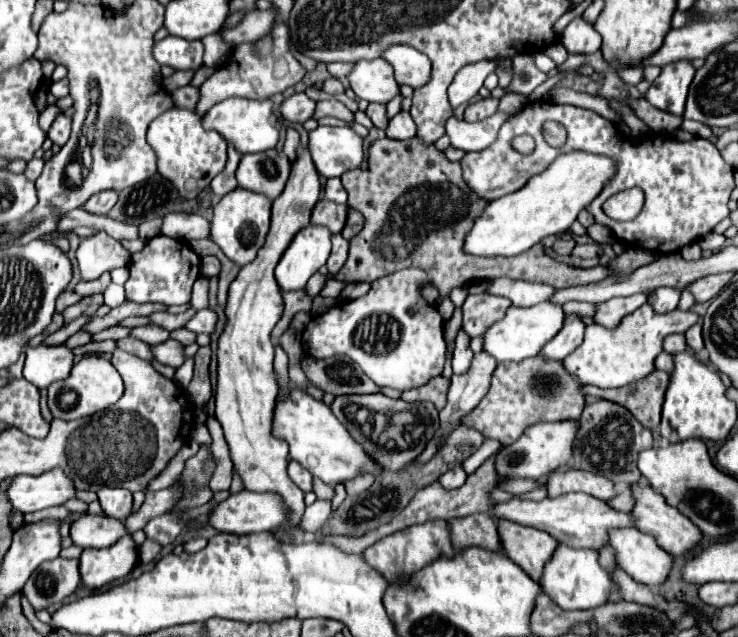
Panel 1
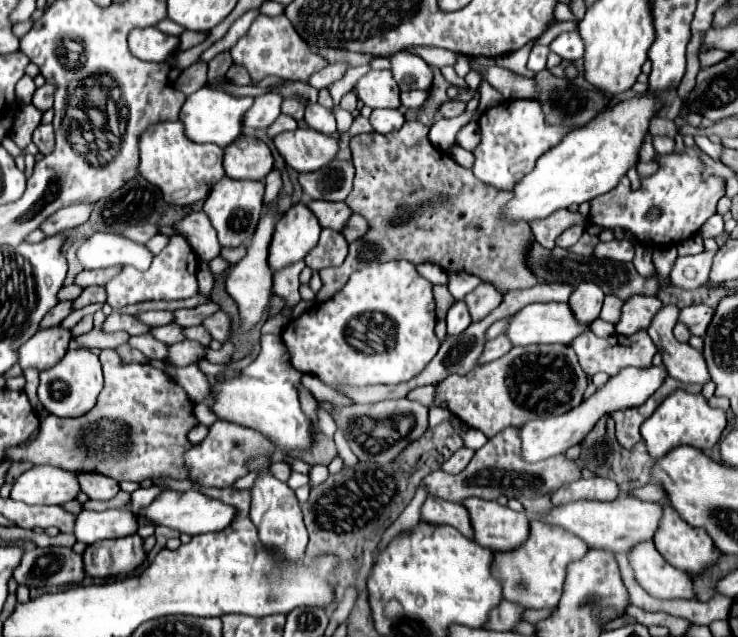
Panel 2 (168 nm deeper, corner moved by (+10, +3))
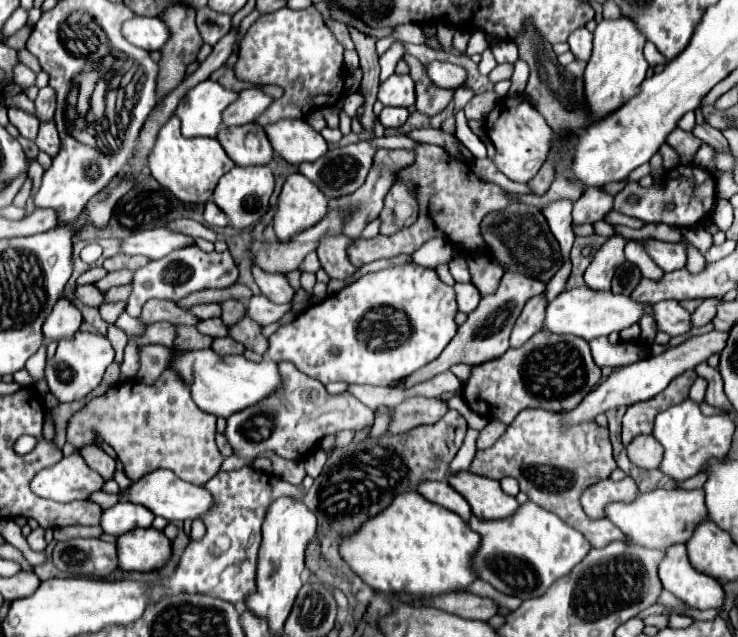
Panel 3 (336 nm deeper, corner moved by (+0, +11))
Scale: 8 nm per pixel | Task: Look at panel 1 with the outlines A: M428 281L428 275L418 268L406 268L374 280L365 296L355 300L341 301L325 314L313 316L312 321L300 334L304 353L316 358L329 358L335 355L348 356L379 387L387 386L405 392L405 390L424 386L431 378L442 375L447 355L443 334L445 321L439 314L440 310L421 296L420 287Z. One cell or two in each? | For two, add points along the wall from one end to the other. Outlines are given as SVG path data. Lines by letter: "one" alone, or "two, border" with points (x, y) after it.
A: one

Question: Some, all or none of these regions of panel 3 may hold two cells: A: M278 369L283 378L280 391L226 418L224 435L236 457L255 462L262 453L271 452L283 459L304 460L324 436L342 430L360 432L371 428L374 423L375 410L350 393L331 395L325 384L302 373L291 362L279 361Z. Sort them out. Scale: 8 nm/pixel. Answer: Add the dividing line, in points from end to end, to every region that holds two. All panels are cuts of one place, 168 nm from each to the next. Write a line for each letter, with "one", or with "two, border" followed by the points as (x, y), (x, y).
A: one

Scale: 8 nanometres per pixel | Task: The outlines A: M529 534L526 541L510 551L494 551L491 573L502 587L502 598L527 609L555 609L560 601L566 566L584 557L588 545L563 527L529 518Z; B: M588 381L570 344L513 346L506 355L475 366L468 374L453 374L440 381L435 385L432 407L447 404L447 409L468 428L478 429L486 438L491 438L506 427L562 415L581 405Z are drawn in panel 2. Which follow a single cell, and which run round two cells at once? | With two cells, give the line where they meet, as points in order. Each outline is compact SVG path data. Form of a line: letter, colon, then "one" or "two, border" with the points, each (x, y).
A: one
B: one

